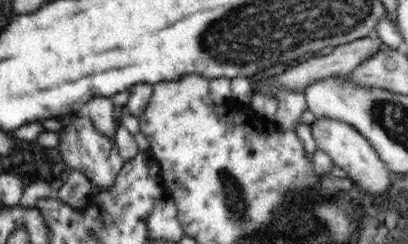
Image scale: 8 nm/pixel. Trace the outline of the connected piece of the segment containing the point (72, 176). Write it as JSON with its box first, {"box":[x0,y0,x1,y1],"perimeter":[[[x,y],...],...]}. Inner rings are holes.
{"box":[55,168,93,209],"perimeter":[[[68,168],[64,175],[63,185],[56,190],[55,196],[69,206],[80,209],[84,207],[89,196],[93,196],[93,183],[87,175],[75,169]]]}

